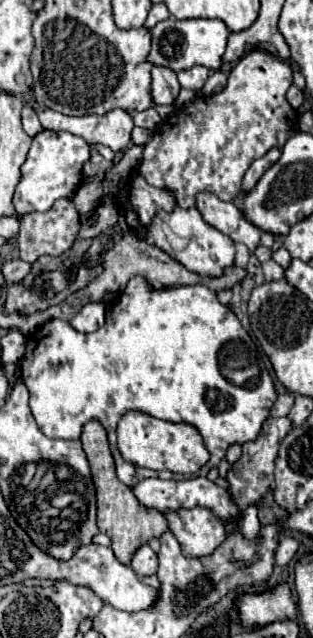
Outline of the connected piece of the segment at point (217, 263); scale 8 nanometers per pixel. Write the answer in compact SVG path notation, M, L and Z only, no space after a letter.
M175 205L171 213L165 213L165 215L163 211L157 213L151 225L145 229L145 241L149 245L163 249L171 259L179 261L189 271L195 271L207 277L221 277L225 267L231 267L235 261L235 243L227 235L223 235L221 231L205 223L201 213L195 207L183 209Z

